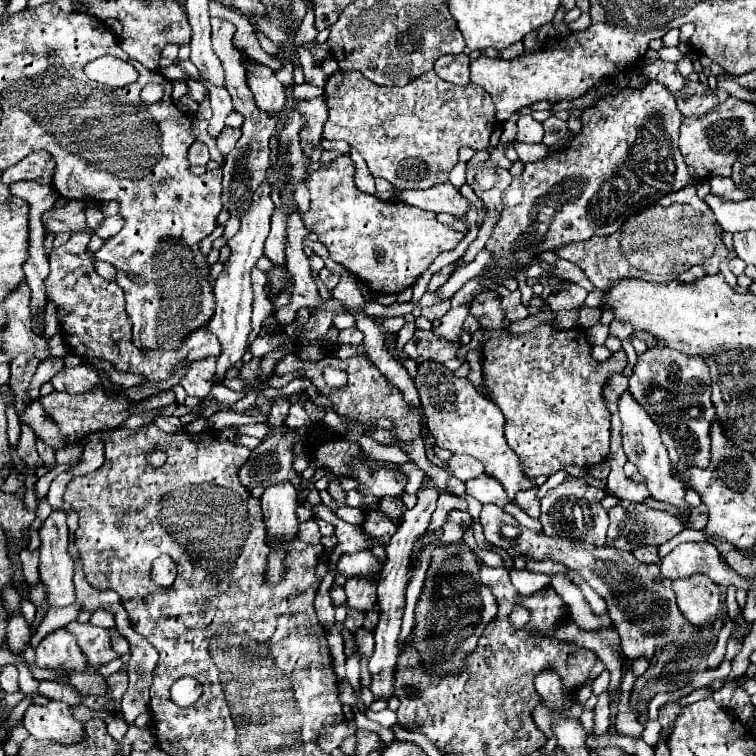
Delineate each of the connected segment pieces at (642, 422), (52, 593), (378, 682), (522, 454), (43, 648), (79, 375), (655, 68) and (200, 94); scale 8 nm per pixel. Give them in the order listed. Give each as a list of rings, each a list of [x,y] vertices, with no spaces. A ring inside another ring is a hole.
[[[625,392],[621,396],[619,416],[621,416],[621,422],[623,422],[623,450],[625,450],[625,454],[629,458],[629,462],[633,462],[637,466],[639,474],[645,478],[647,488],[651,490],[651,496],[655,500],[659,500],[659,502],[675,506],[677,508],[677,516],[679,516],[683,528],[687,528],[687,518],[689,518],[691,506],[685,502],[685,482],[677,480],[673,476],[673,472],[671,472],[671,462],[669,462],[667,450],[665,450],[665,446],[661,442],[659,428],[649,418],[649,414],[631,398],[629,392]]]
[[[63,510],[53,512],[43,522],[39,534],[41,534],[39,576],[41,576],[41,584],[45,586],[45,592],[47,592],[47,602],[49,602],[49,606],[55,606],[55,608],[71,606],[75,602],[75,588],[73,588],[73,560],[67,552],[69,528],[67,528],[67,522],[65,522],[65,512]]]
[[[429,476],[429,484],[425,486],[425,490],[417,492],[417,504],[415,508],[407,510],[403,516],[403,522],[399,524],[397,532],[391,538],[391,544],[385,548],[387,550],[387,564],[381,572],[379,578],[379,588],[377,588],[377,604],[381,606],[381,618],[379,624],[375,628],[375,652],[369,660],[369,672],[371,672],[371,692],[373,692],[373,700],[389,700],[393,696],[393,682],[395,682],[395,670],[397,670],[397,654],[401,654],[397,638],[399,638],[399,630],[401,630],[401,618],[403,618],[403,608],[405,608],[405,584],[407,584],[407,568],[411,562],[411,552],[413,552],[413,544],[419,536],[425,534],[429,522],[431,522],[431,514],[435,510],[435,502],[437,502],[437,488],[435,488],[435,478]]]
[[[485,290],[481,294],[477,294],[471,302],[469,302],[469,314],[479,322],[481,330],[487,334],[487,342],[483,344],[483,392],[485,396],[495,402],[503,416],[505,416],[505,438],[507,438],[507,444],[517,452],[517,456],[521,458],[521,466],[523,466],[523,472],[529,476],[529,478],[537,478],[537,476],[551,476],[555,474],[557,470],[563,470],[565,466],[579,466],[579,468],[589,468],[589,466],[595,466],[599,462],[603,462],[609,454],[609,426],[611,426],[611,414],[605,406],[605,400],[603,400],[603,386],[605,382],[619,374],[625,364],[627,364],[627,356],[623,350],[619,352],[613,352],[611,358],[607,358],[605,362],[597,362],[593,360],[591,356],[591,344],[587,340],[587,334],[583,328],[575,328],[575,330],[559,330],[555,326],[539,326],[535,328],[533,332],[527,332],[527,334],[509,334],[507,332],[507,320],[505,320],[505,310],[501,308],[501,296],[495,292],[495,290]]]
[[[65,628],[53,630],[37,646],[39,666],[69,666],[69,670],[85,670],[87,658],[81,654],[77,640]]]
[[[77,366],[77,368],[63,368],[53,380],[51,384],[55,386],[57,392],[69,392],[69,394],[77,394],[77,392],[91,392],[97,386],[103,386],[103,380],[99,378],[97,370],[93,370],[93,366]]]
[[[661,58],[655,60],[655,62],[651,62],[651,64],[641,66],[641,74],[645,78],[649,78],[649,80],[661,82],[671,94],[677,94],[685,86],[685,80],[677,72],[677,64],[675,62],[665,62]]]
[[[187,80],[189,84],[189,98],[195,102],[201,102],[206,96],[209,96],[208,89],[199,82],[199,80]]]

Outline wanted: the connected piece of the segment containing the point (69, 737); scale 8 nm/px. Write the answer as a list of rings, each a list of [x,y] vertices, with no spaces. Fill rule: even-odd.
[[[49,700],[43,706],[31,704],[25,710],[23,726],[37,740],[51,740],[57,744],[77,744],[83,736],[83,724],[71,716],[69,704]],[[63,706],[63,712],[59,710]]]

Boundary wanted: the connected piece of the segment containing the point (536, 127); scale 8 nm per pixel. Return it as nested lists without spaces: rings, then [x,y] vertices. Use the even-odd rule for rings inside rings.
[[[521,116],[517,120],[517,142],[539,144],[543,140],[543,126],[533,116]]]

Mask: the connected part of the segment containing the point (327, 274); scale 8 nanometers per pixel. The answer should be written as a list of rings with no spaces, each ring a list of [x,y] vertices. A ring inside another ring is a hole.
[[[324,267],[320,271],[319,277],[328,288],[329,293],[332,295],[333,288],[335,288],[337,285],[340,275],[337,273],[332,273],[326,267]]]

